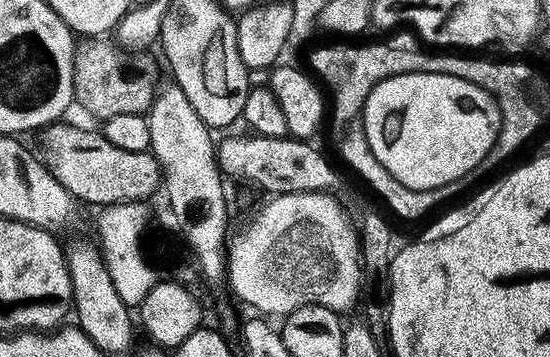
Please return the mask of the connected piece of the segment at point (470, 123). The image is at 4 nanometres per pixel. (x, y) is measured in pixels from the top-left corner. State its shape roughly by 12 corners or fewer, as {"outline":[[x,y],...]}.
{"outline":[[440,71],[395,75],[361,108],[405,189],[467,175],[501,130],[497,98]]}

